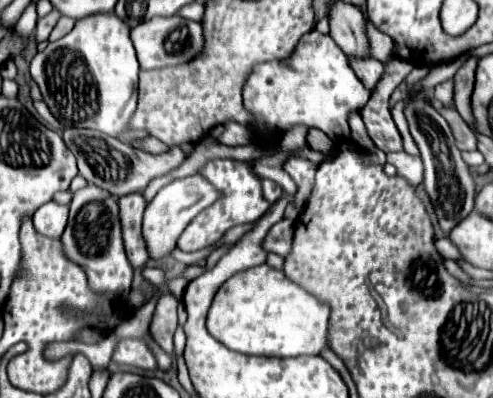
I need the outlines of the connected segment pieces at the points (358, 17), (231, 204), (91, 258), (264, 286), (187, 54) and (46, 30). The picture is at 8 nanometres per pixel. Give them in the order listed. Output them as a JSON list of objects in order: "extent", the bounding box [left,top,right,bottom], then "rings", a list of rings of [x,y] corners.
[{"extent":[330,3,370,59],"rings":[[[334,3],[330,15],[330,33],[338,47],[354,59],[370,59],[370,39],[362,11],[350,3]]]},{"extent":[178,159,270,251],"rings":[[[212,159],[198,173],[216,187],[220,197],[216,203],[212,203],[208,209],[198,213],[190,221],[190,225],[184,229],[184,233],[178,239],[178,249],[200,251],[200,249],[212,245],[214,241],[218,241],[230,227],[234,227],[238,223],[254,223],[270,209],[270,203],[262,195],[260,177],[254,173],[250,163],[234,161],[234,159]]]},{"extent":[62,185,132,295],"rings":[[[88,185],[72,195],[70,203],[70,219],[68,227],[62,235],[62,245],[74,263],[78,263],[86,275],[88,285],[94,291],[114,291],[116,295],[130,293],[132,285],[132,265],[124,251],[122,241],[122,223],[120,223],[120,209],[118,209],[118,197],[110,195],[108,191]]]},{"extent":[208,265,330,357],"rings":[[[258,265],[220,287],[208,311],[208,331],[238,353],[264,357],[320,355],[328,343],[330,307],[274,267]]]},{"extent":[132,15,204,69],"rings":[[[180,15],[172,17],[160,17],[160,19],[150,19],[148,23],[140,23],[132,33],[132,43],[138,53],[138,61],[142,69],[162,69],[162,67],[174,67],[182,63],[194,61],[198,55],[204,51],[204,29],[196,21],[182,19]]]},{"extent":[34,9,62,41],"rings":[[[52,9],[46,17],[38,19],[36,33],[34,33],[36,41],[46,41],[46,39],[50,37],[50,33],[52,33],[52,29],[54,29],[54,25],[58,23],[58,19],[60,19],[60,17],[62,17],[62,13],[60,13],[58,9]]]}]

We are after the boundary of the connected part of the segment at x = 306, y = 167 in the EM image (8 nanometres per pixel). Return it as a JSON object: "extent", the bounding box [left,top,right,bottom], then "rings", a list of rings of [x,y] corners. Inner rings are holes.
{"extent":[284,159,316,211],"rings":[[[288,159],[284,163],[284,171],[294,179],[294,183],[300,187],[296,197],[294,197],[294,203],[296,207],[302,211],[304,209],[304,203],[310,195],[310,189],[312,189],[312,179],[314,179],[314,173],[316,173],[316,165],[306,161],[306,159]]]}

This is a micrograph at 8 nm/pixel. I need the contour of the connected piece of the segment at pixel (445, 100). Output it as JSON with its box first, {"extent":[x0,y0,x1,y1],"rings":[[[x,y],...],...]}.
{"extent":[434,79,454,107],"rings":[[[448,79],[440,85],[434,87],[434,99],[442,105],[442,107],[452,107],[454,105],[454,79]]]}

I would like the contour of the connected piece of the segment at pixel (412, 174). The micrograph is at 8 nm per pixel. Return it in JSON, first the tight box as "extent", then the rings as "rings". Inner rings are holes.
{"extent":[386,151,422,185],"rings":[[[398,151],[398,153],[388,153],[386,161],[392,163],[398,169],[398,175],[406,177],[412,185],[422,183],[422,161],[420,161],[420,157],[408,155],[406,151]]]}

